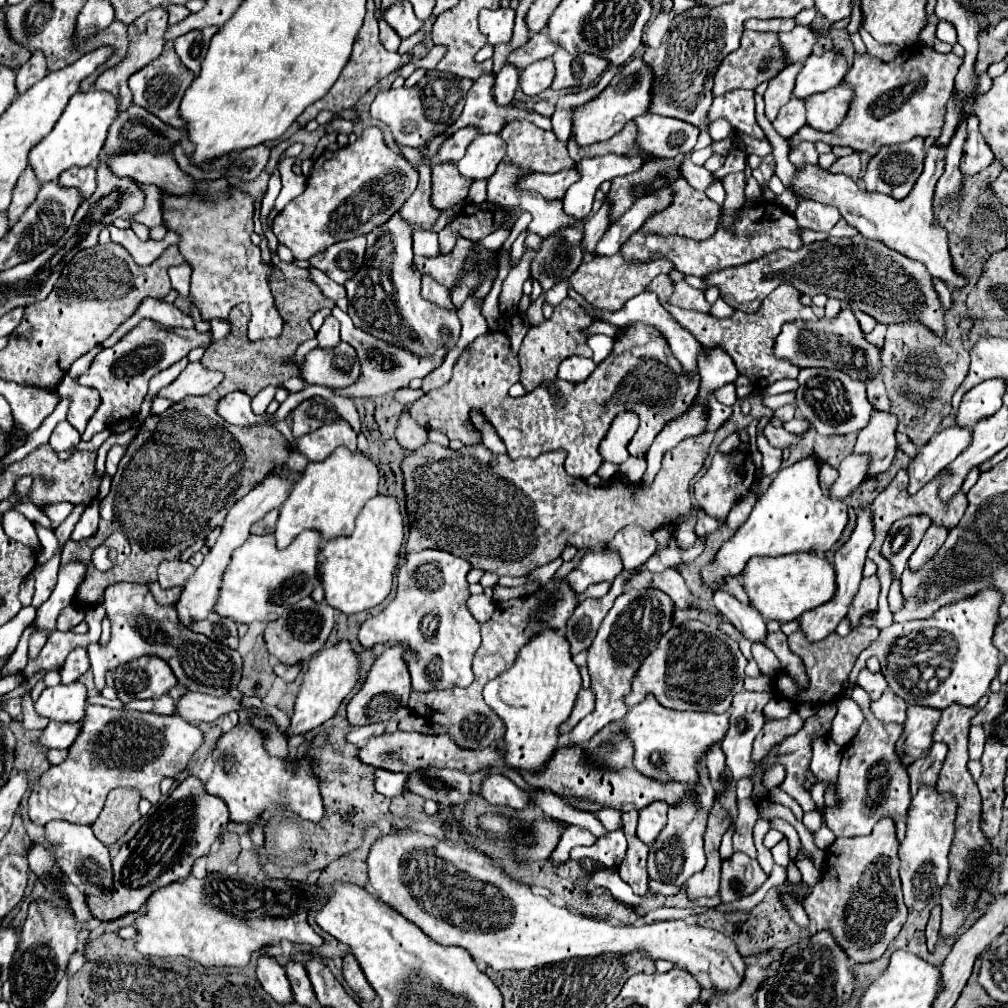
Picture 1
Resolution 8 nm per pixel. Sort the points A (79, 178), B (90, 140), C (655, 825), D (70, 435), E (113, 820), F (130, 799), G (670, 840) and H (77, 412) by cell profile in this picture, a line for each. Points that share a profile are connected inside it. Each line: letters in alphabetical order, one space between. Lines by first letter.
A
B
C
D
E F
G
H

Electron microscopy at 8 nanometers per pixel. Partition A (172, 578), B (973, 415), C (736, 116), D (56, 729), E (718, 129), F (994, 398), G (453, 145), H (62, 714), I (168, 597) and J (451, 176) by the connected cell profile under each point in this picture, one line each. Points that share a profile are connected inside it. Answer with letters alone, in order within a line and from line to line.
A
B F
C
D
E
G
H
I
J

